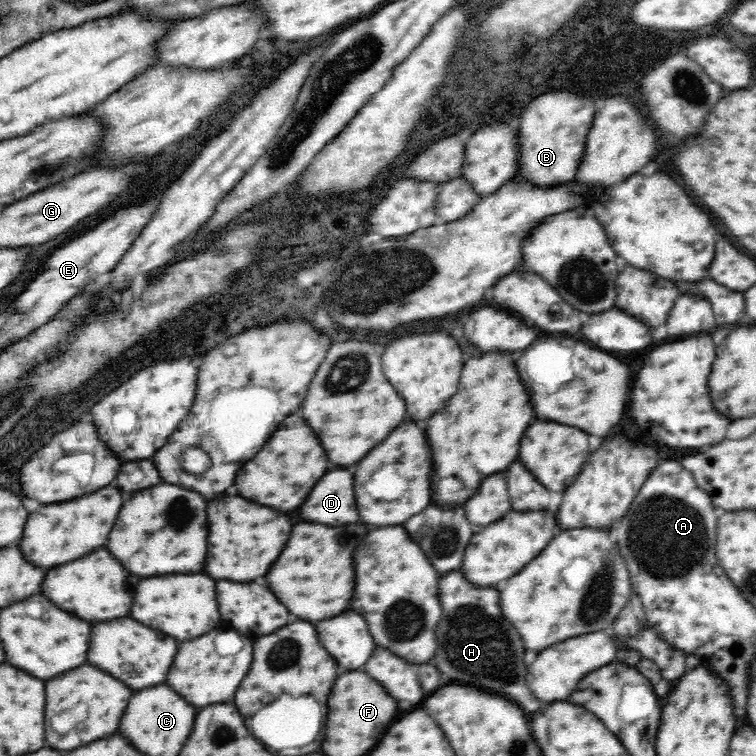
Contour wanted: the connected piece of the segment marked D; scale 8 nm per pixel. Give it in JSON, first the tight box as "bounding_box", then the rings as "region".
{"bounding_box":[300,470,358,528],"region":[[[336,470],[324,474],[300,506],[300,522],[326,524],[330,528],[358,522],[352,494],[352,474]]]}

